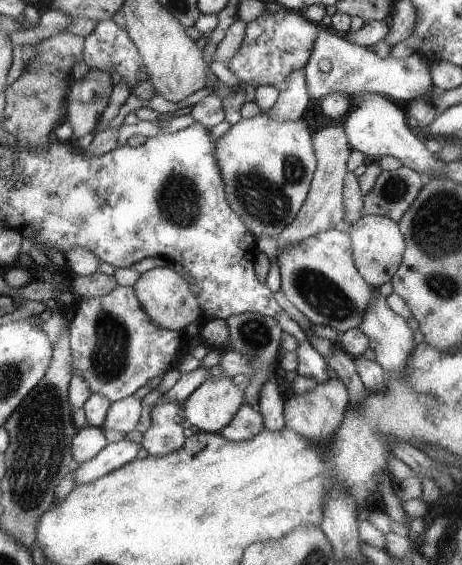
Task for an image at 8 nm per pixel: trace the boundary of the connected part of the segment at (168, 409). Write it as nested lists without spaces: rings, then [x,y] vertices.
[[[163,395],[152,406],[151,426],[143,434],[141,442],[149,455],[166,456],[179,451],[186,444],[186,423],[179,418],[181,409],[184,409],[184,403]]]

